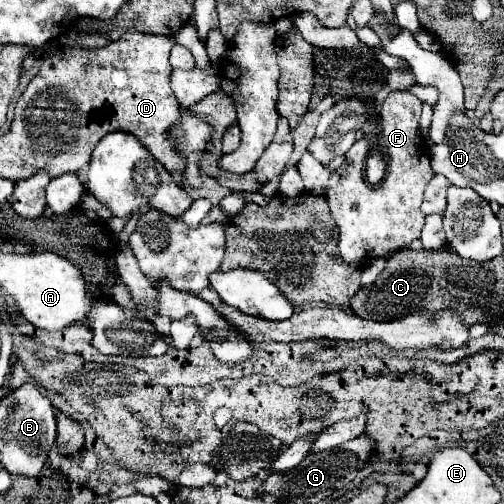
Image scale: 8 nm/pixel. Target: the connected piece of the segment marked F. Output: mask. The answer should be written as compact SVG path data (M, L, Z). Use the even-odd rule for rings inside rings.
M408 91L390 93L382 103L376 133L372 137L358 139L350 147L350 151L344 155L344 163L330 175L328 189L326 189L326 201L330 205L330 213L340 233L338 237L340 257L346 263L362 263L374 257L382 257L386 253L396 253L420 237L420 231L424 225L424 213L420 211L420 203L422 203L422 195L424 195L428 181L434 177L434 171L430 167L430 151L420 135L420 123L418 123L420 113L422 113L422 103L418 97L414 97ZM372 149L378 149L386 157L386 175L376 185L366 181L366 159Z

